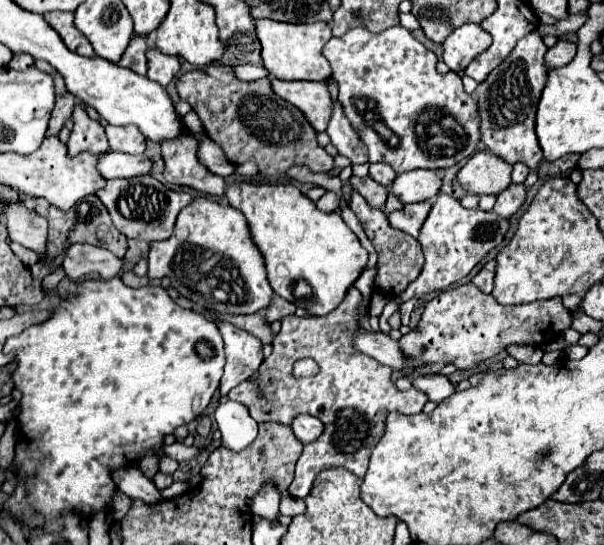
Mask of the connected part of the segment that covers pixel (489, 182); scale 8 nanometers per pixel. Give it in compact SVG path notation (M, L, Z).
M476 152L456 174L460 186L472 194L498 194L508 188L512 166L492 152Z

